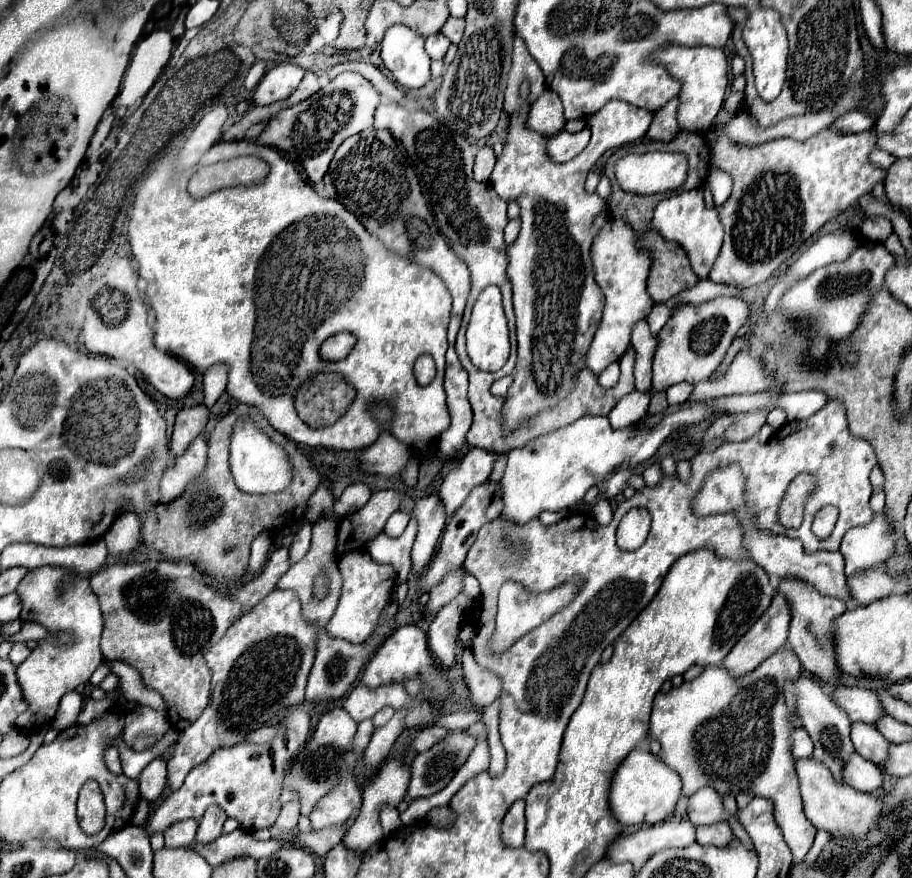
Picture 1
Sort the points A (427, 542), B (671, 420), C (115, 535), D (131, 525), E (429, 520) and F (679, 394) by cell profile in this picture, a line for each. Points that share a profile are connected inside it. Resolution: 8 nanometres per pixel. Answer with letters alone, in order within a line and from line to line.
A E
B
C D
F

